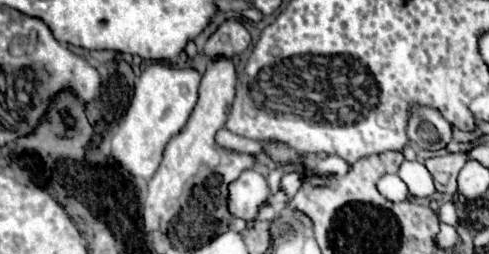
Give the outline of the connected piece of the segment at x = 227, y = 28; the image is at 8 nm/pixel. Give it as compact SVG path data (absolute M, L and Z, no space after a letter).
M226 19L206 41L206 55L208 57L216 57L216 55L224 55L224 57L234 57L240 55L242 51L246 51L246 47L250 45L250 33L248 29L236 21L236 19Z

